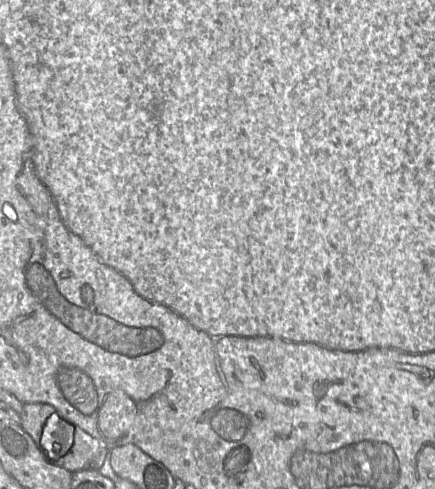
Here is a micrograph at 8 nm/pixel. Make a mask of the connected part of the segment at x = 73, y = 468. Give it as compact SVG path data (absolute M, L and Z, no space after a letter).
M75 425L73 444L69 451L57 460L47 457L46 459L71 473L87 469L98 471L103 465L107 452L105 444Z

